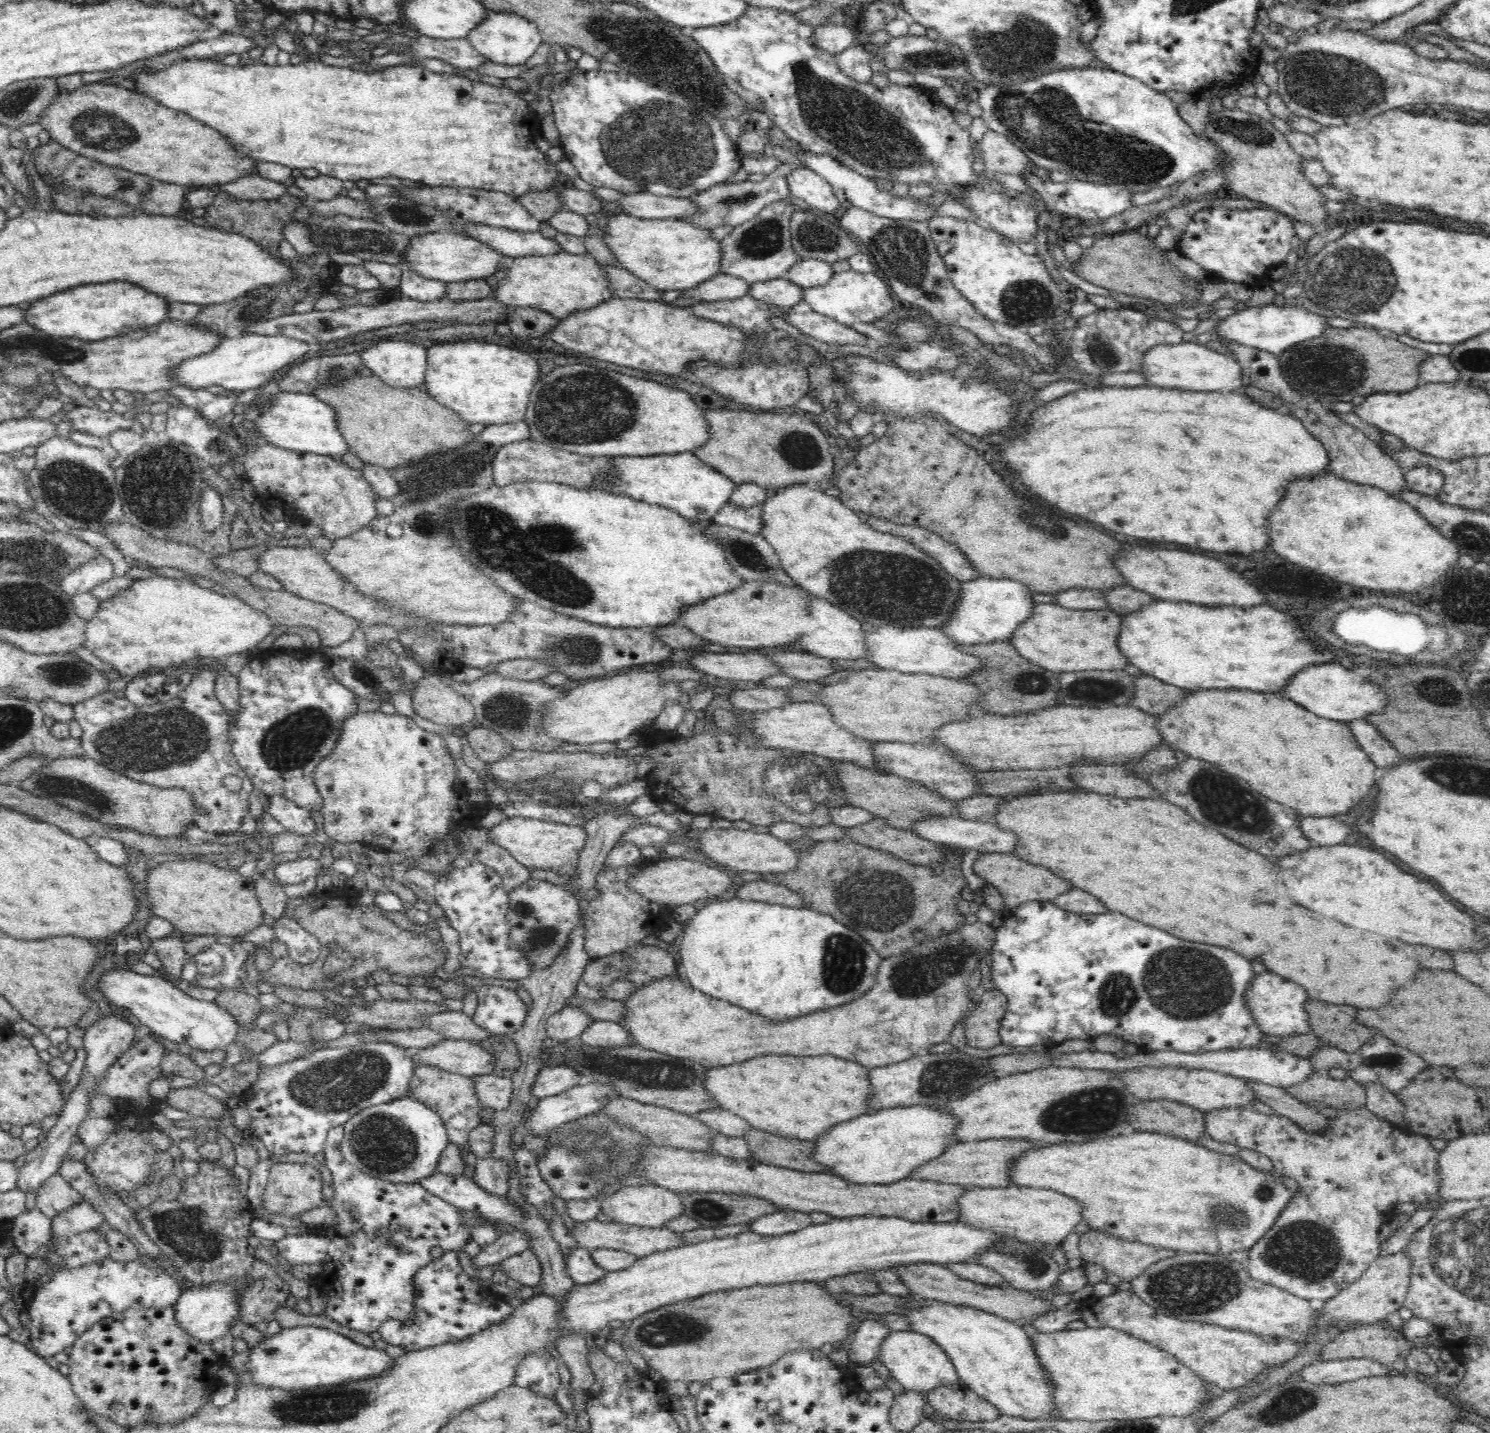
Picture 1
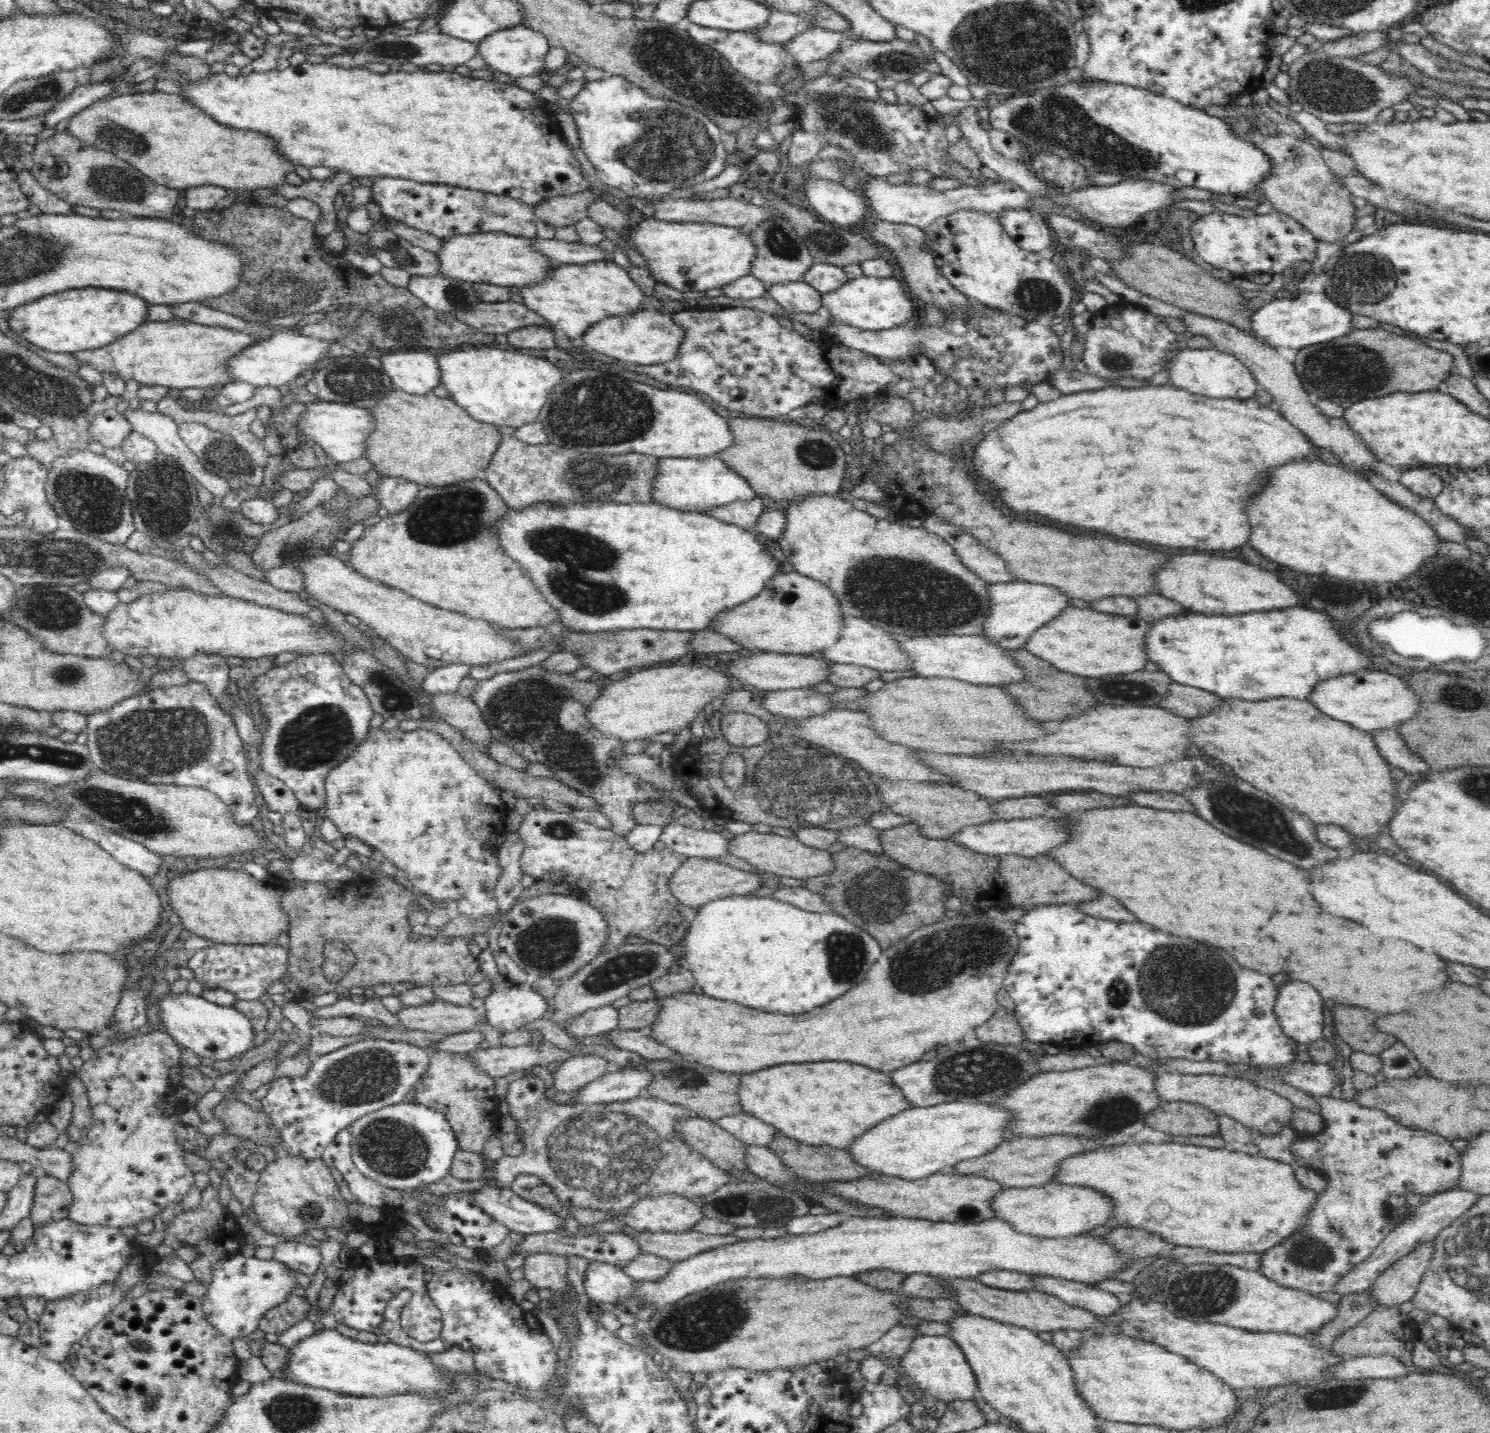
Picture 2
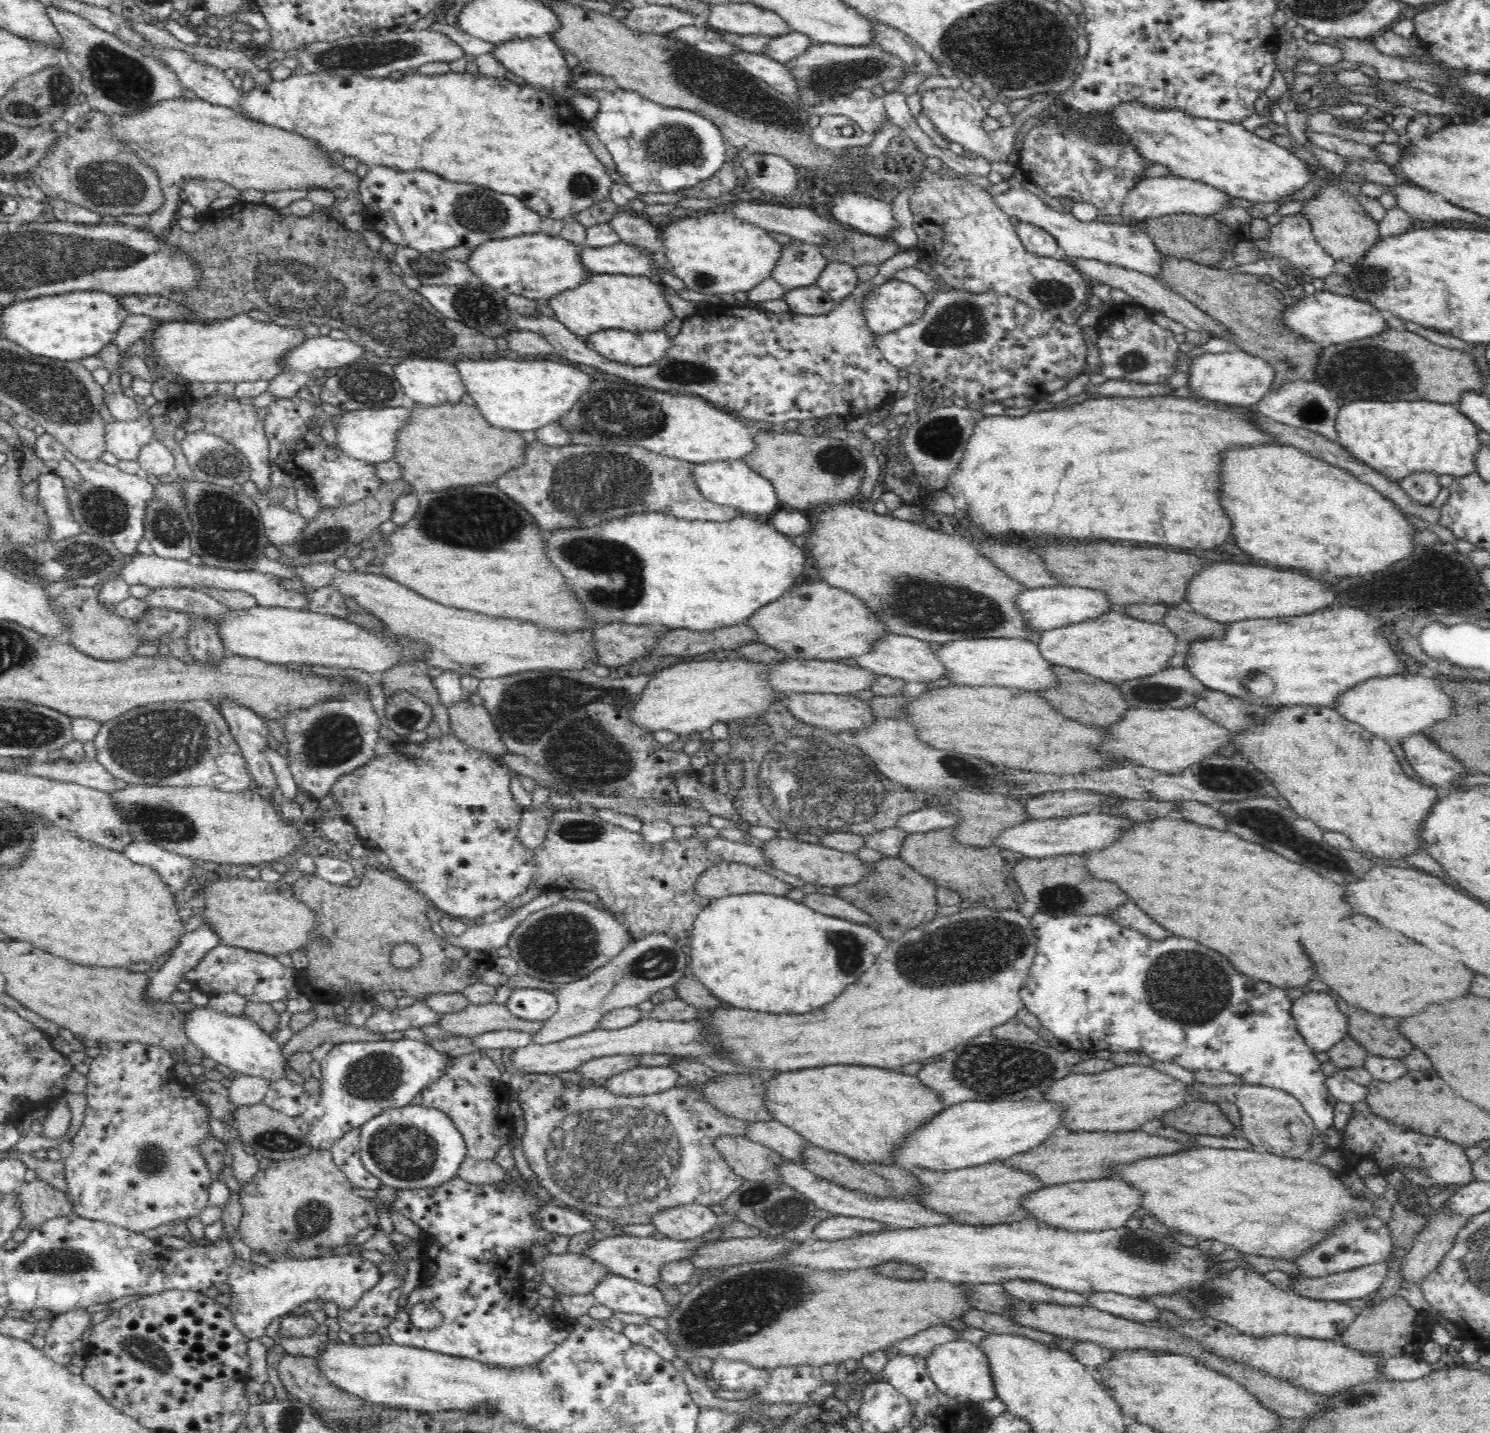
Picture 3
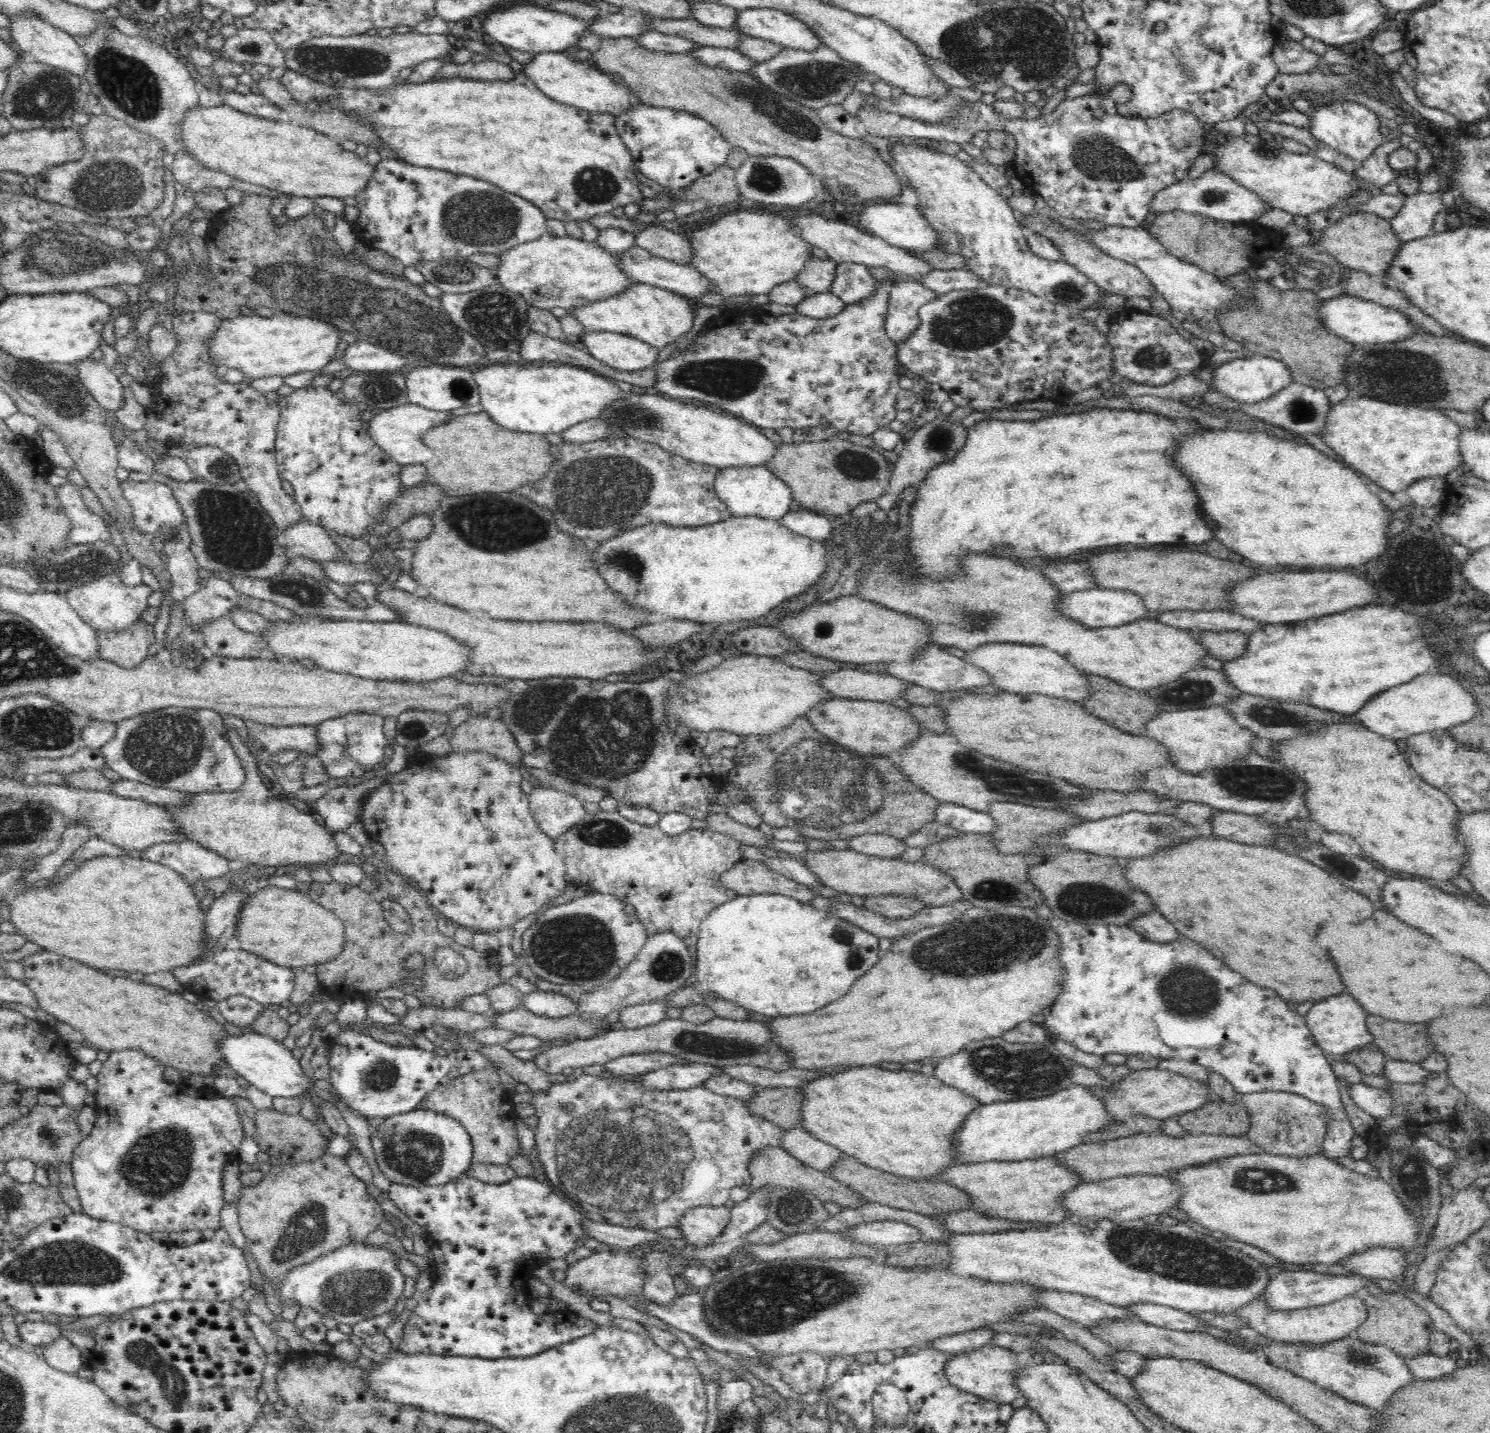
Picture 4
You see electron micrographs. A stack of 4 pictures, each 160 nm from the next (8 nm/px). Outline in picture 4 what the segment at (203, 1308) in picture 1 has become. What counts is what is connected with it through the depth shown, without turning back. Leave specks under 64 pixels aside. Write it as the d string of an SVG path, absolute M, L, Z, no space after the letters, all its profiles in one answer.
M352 1243L288 1272L277 1294L282 1305L286 1300L292 1300L301 1307L313 1308L321 1316L336 1320L337 1324L352 1327L364 1320L394 1312L396 1304L407 1299L404 1286L406 1276L400 1272L396 1252L380 1246Z

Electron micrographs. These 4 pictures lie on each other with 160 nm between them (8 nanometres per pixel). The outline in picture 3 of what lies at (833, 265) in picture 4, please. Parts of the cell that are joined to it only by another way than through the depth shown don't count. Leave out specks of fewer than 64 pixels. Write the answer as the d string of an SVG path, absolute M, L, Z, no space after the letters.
M790 237L773 277L786 289L812 287L830 264L830 259L817 246Z

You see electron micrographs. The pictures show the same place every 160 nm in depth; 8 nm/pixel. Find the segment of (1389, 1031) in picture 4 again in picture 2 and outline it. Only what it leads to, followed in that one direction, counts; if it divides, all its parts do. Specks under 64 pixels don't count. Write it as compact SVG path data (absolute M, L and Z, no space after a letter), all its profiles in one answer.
M1338 1006L1332 1022L1335 1034L1356 1051L1380 1055L1398 1042L1394 1036L1380 1032L1376 1028L1378 1016L1364 1008Z

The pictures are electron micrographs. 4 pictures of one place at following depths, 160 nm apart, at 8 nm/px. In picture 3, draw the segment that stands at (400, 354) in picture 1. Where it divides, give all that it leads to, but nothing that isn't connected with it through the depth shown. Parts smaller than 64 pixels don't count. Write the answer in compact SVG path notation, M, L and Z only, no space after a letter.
M406 359L404 362L400 360L399 364L394 366L394 371L396 371L396 377L404 390L408 403L417 403L424 407L442 407L445 405L462 403L462 398L468 395L466 384L462 381L460 369L456 367L456 364L450 364L450 362L426 359Z

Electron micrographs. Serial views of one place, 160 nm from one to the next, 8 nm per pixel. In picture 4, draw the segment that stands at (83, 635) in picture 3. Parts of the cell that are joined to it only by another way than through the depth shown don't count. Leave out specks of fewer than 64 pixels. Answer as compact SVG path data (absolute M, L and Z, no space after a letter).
M138 621L122 634L98 632L101 659L122 668L136 669L148 658L150 646L156 642L154 625Z

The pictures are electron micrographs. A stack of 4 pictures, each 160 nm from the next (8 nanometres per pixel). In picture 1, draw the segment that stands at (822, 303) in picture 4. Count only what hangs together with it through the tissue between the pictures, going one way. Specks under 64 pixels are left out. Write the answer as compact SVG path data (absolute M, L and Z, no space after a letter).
M782 279L754 282L751 284L750 295L768 305L774 304L781 308L790 308L804 301L803 286Z

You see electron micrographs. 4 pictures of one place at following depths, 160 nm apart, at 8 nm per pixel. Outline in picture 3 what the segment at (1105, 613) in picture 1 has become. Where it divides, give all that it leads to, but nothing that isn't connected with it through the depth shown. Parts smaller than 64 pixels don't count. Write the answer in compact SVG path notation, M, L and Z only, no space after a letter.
M1116 611L1100 616L1096 620L1086 620L1085 623L1046 629L1045 635L1042 636L1042 642L1035 645L1040 648L1042 655L1053 666L1074 668L1115 685L1146 676L1154 676L1158 672L1165 671L1168 669L1168 660L1174 658L1182 648L1182 643L1178 640L1176 634L1164 626L1164 623L1148 622L1130 616L1128 613L1118 613Z

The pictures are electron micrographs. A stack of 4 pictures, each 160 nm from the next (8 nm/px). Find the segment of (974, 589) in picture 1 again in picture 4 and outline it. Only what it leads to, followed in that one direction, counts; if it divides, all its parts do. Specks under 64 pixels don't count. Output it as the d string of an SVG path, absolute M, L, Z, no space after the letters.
M1092 588L1082 592L1066 593L1061 605L1062 612L1072 619L1081 621L1089 627L1094 628L1118 628L1126 624L1136 623L1142 618L1148 619L1150 608L1138 593L1127 590L1114 590Z

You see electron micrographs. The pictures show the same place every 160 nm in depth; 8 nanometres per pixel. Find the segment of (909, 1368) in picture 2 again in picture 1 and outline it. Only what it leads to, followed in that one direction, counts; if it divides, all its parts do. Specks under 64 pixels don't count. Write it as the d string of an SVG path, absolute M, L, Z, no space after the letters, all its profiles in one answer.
M893 1331L883 1345L882 1364L889 1375L907 1391L925 1396L938 1387L958 1386L961 1377L950 1356L930 1336L914 1331Z

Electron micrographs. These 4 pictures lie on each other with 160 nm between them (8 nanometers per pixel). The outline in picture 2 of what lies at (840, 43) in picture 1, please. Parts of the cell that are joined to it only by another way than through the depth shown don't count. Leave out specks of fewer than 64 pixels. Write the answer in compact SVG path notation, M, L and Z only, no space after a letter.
M811 27L803 31L783 45L789 57L800 65L828 57L840 46L840 42L844 38L840 33L821 28Z

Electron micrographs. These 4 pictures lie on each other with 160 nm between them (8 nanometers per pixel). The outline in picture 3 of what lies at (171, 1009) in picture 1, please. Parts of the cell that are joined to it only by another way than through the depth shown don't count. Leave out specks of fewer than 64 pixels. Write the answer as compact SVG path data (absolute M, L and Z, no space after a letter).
M198 1006L186 1020L186 1033L206 1056L228 1066L236 1075L257 1076L268 1084L296 1077L288 1065L282 1045L245 1016L222 1015L208 1006Z

